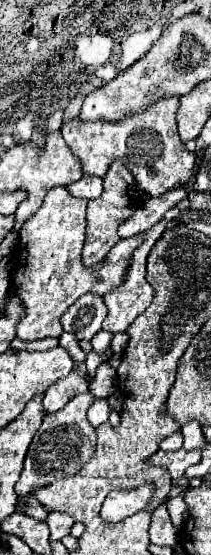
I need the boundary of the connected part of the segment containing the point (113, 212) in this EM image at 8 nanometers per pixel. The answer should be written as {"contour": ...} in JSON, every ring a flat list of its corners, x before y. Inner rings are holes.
{"contour":[[121,162,111,164,109,172,103,178,103,188,105,190,101,198,89,200,87,204,87,240,83,246,83,266,95,266,109,254,109,250,119,242,117,228,125,222,125,218,131,218,141,206,133,174]]}

